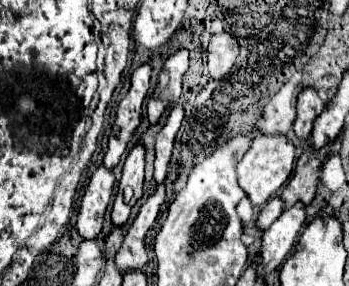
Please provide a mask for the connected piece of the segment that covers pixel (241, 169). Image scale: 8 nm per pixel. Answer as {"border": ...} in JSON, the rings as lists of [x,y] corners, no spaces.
{"border":[[[260,135],[238,163],[238,183],[254,207],[262,207],[288,181],[294,167],[294,143],[284,135]]]}

